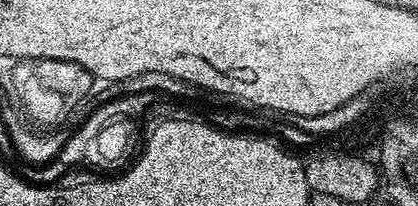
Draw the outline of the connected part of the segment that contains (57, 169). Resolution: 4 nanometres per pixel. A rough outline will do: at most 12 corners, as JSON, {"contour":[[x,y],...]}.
{"contour":[[153,92],[107,101],[59,148],[59,163],[21,169],[51,186],[66,167],[118,166]]}

